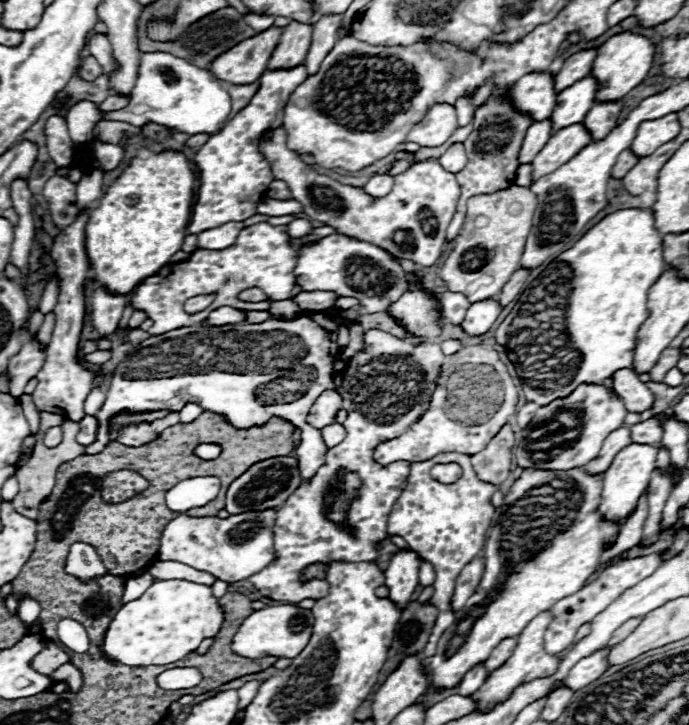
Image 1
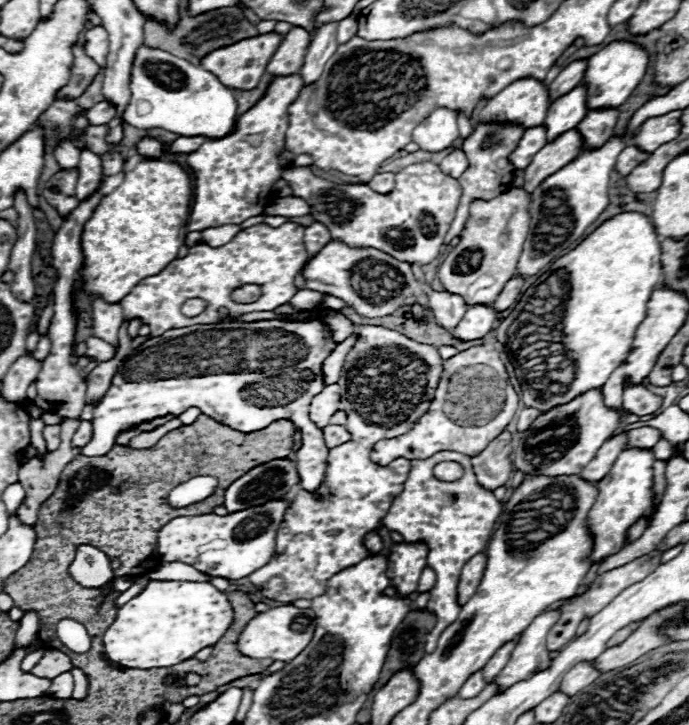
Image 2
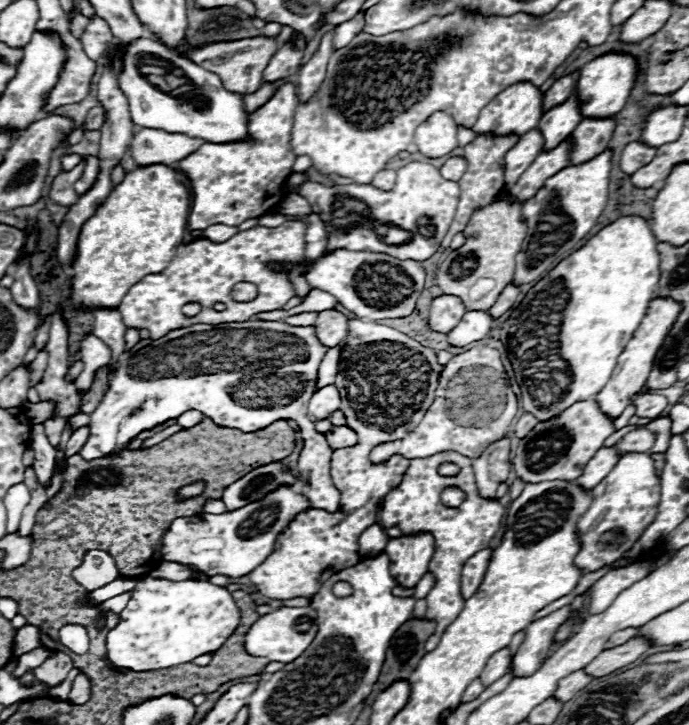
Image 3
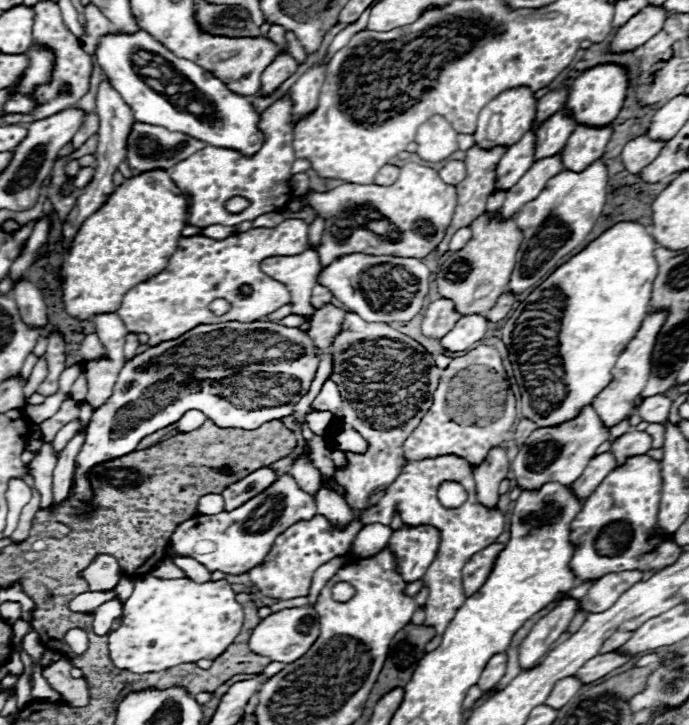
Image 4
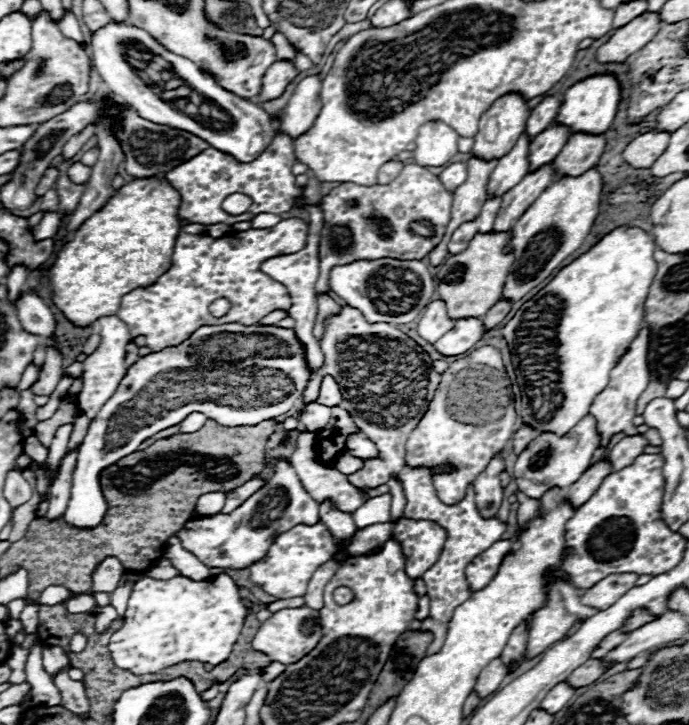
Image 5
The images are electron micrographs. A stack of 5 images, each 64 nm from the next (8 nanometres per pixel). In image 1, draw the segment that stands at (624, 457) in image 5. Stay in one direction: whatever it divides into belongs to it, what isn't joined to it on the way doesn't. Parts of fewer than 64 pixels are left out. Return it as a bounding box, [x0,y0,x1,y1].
[630,416,662,444]

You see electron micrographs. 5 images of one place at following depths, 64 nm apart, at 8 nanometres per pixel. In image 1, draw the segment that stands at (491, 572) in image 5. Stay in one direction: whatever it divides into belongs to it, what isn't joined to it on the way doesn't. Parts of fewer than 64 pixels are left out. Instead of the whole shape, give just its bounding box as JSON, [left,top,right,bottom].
[452,558,484,610]

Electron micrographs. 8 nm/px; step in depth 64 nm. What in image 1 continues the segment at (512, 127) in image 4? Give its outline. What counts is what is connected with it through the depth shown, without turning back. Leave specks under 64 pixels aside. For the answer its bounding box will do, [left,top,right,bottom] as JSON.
[508,74,556,122]

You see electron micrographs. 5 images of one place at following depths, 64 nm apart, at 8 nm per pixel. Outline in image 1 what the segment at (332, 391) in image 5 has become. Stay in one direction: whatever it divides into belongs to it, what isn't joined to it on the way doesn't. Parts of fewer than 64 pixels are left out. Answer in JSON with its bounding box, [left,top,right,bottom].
[308,386,342,430]

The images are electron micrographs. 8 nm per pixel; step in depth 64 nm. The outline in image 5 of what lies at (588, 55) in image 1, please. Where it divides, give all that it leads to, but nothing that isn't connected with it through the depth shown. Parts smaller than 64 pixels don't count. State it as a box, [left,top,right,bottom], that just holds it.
[524,96,560,140]

